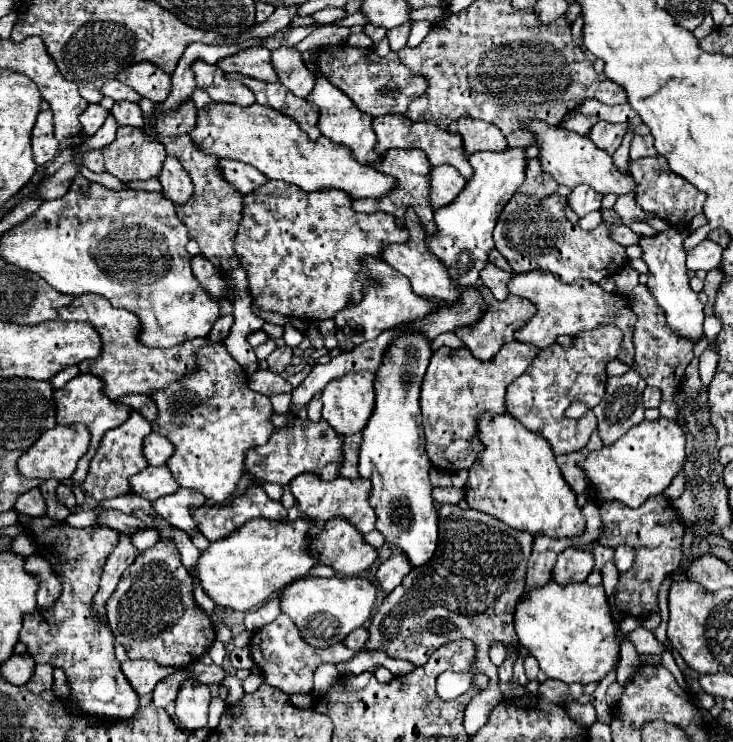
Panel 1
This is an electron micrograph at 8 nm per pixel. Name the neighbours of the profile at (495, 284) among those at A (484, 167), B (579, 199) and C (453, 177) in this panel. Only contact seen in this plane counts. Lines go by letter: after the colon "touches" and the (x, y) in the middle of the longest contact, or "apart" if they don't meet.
A: touches (480, 271)
B: apart
C: apart

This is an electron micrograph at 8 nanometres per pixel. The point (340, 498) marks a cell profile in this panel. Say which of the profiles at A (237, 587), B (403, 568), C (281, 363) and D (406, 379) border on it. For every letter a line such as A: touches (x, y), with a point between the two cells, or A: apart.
A: touches (309, 517)
B: apart
C: apart
D: touches (369, 499)

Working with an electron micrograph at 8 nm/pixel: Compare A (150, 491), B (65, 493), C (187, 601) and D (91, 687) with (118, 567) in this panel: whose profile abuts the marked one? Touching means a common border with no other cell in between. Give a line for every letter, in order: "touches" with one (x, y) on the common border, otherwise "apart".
A: apart
B: apart
C: touches (118, 583)
D: touches (98, 583)

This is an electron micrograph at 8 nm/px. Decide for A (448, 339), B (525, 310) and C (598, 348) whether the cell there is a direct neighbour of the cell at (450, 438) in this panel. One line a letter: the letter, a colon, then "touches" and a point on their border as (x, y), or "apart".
A: touches (448, 347)
B: touches (492, 357)
C: touches (518, 377)

